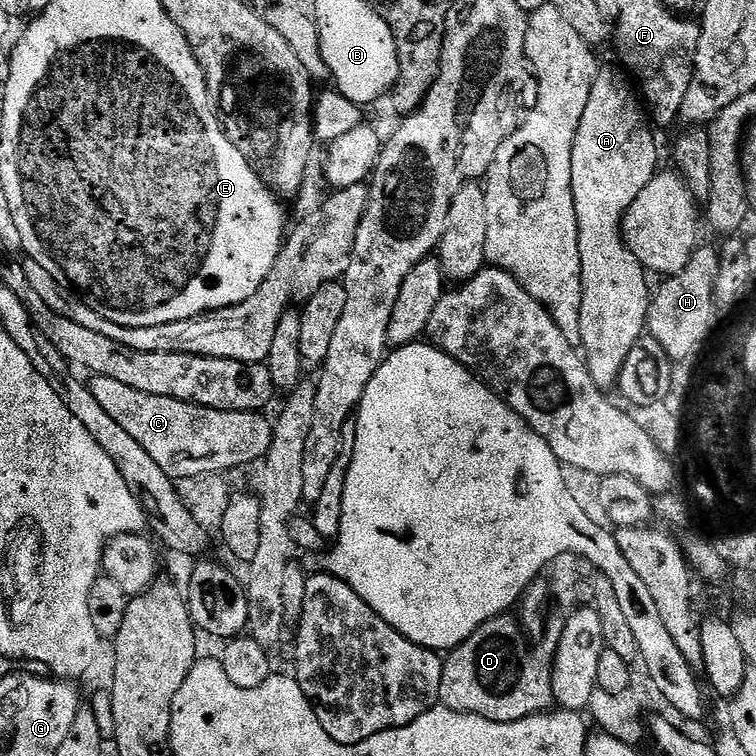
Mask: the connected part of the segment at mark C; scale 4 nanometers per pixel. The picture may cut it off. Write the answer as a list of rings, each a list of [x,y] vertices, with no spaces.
[[[92,376],[90,387],[94,398],[102,405],[102,410],[126,430],[126,434],[131,434],[166,470],[166,474],[177,481],[187,476],[214,475],[216,473],[228,474],[231,468],[240,468],[243,464],[252,464],[263,461],[270,450],[272,440],[273,423],[267,421],[263,414],[259,412],[227,412],[226,410],[214,410],[206,406],[198,406],[190,402],[182,402],[174,398],[158,398],[150,394],[142,394],[130,386],[125,386],[123,382],[117,382],[115,378],[102,378]]]

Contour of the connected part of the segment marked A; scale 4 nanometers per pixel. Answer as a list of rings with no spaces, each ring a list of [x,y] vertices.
[[[601,67],[596,73],[590,90],[590,102],[586,102],[586,114],[582,114],[582,122],[574,138],[570,162],[574,210],[578,222],[578,254],[582,262],[583,351],[586,353],[590,378],[594,378],[597,386],[605,390],[617,387],[626,354],[634,350],[634,342],[645,335],[648,326],[650,276],[626,246],[623,227],[626,210],[630,210],[634,198],[646,190],[658,171],[656,140],[652,137],[653,125],[642,107],[641,97],[633,81],[619,67],[616,68]]]

